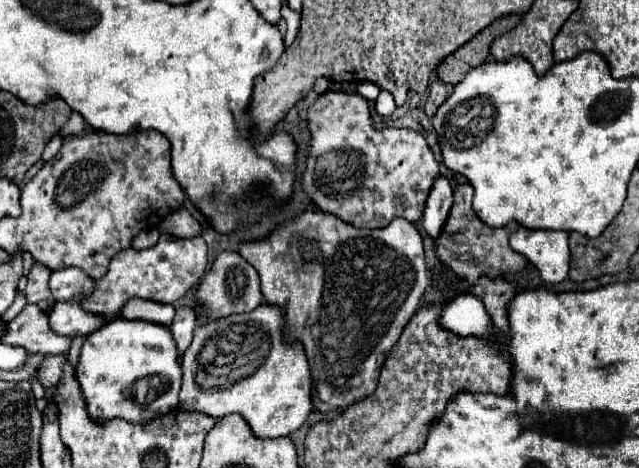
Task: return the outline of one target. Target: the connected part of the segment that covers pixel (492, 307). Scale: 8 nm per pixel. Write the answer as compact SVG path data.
M480 278L476 286L472 286L470 290L472 294L476 294L478 298L484 300L488 314L494 320L494 326L500 328L502 332L508 332L508 316L506 316L506 308L508 302L514 298L516 294L516 286L506 282L504 278L498 280L490 280L490 278Z

